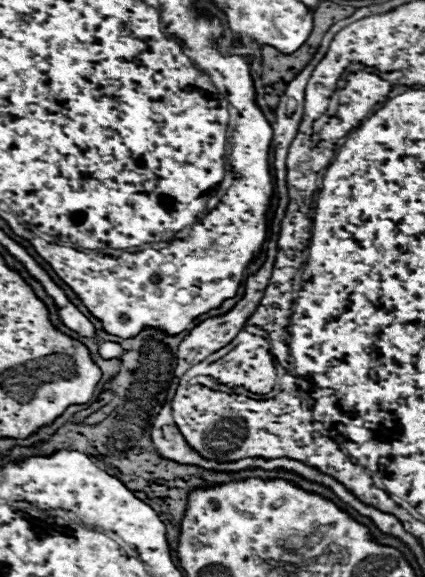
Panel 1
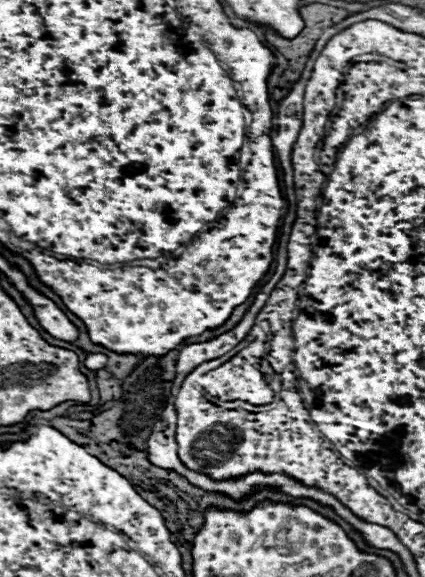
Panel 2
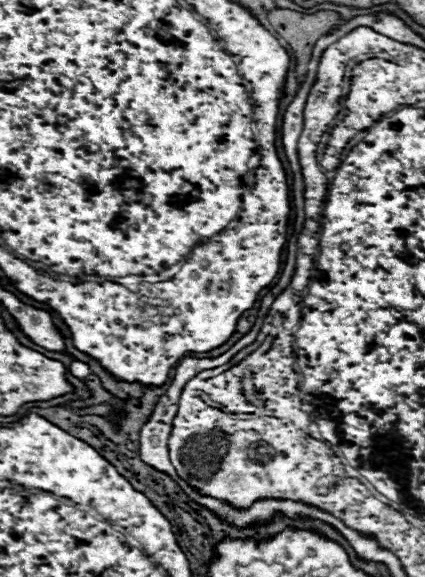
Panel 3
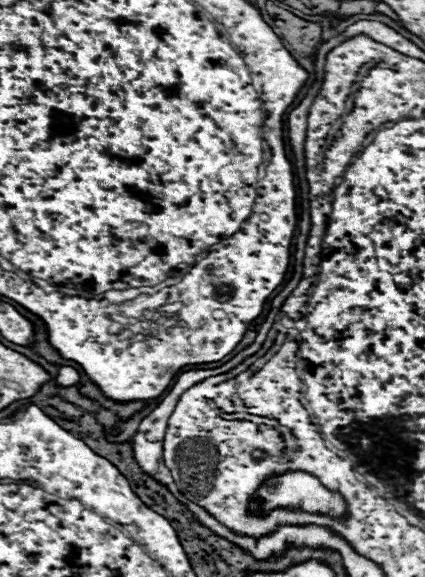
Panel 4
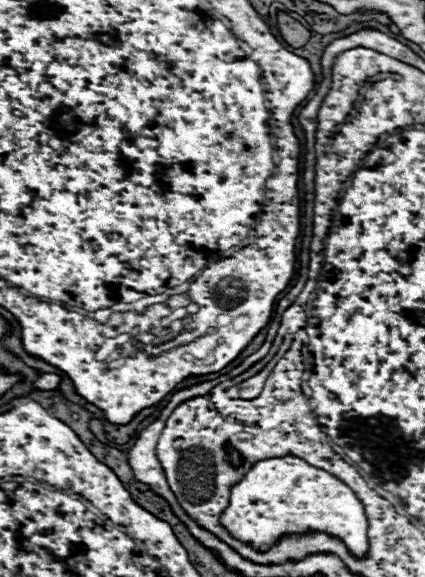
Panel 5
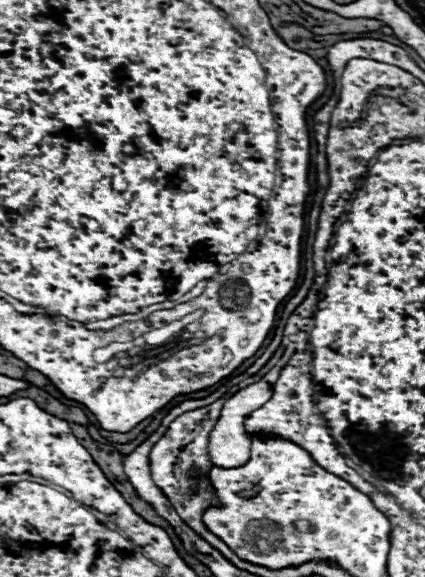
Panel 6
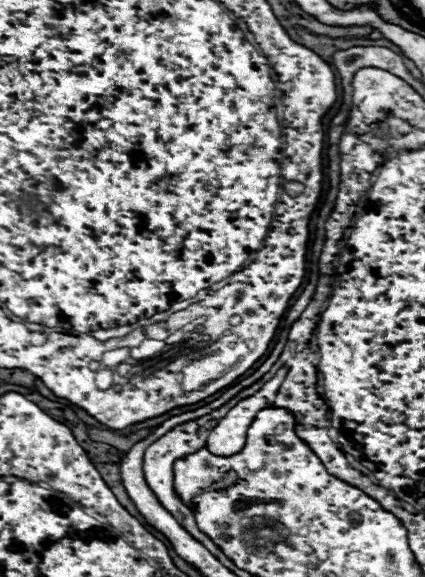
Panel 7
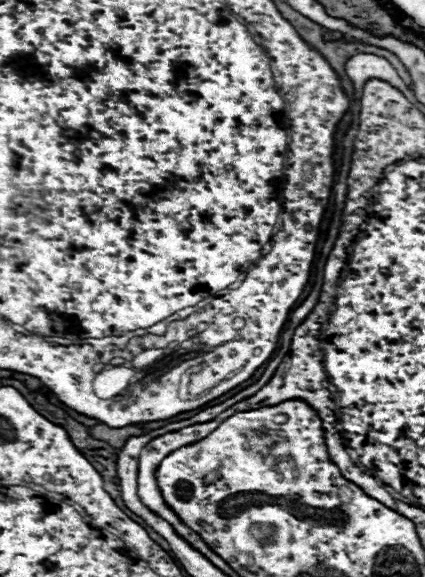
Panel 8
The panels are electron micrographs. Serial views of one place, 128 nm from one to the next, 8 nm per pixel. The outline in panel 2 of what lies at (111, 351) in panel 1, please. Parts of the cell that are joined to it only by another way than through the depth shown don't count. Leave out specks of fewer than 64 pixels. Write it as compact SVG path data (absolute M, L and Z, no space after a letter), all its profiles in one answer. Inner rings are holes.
M90 354L86 360L84 360L84 366L88 368L88 370L100 370L100 368L104 368L106 366L106 356L104 354Z

